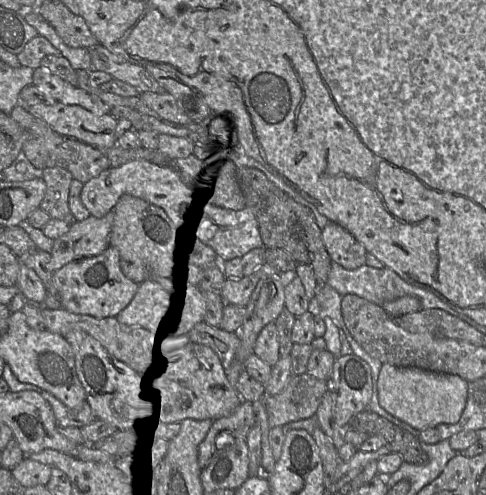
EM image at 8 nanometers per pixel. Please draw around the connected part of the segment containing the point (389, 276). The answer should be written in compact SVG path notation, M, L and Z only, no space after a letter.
M332 261L327 284L341 296L355 294L381 306L385 302L393 301L406 295L417 297L420 301L421 309L438 308L443 310L444 306L444 302L438 296L406 282L396 272L386 266L377 269L365 264L355 270L348 270Z

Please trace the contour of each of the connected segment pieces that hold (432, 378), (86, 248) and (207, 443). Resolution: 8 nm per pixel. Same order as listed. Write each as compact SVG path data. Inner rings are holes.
M384 363L378 375L377 390L379 404L385 411L422 431L460 420L467 401L468 382L458 375Z
M112 211L100 218L89 215L82 221L75 220L65 234L53 239L50 251L50 269L55 272L69 262L102 253L109 246L109 236L113 220L114 215Z
M242 401L229 415L213 421L206 438L198 447L198 462L204 469L217 451L224 449L235 439L246 440L255 424L251 402Z

